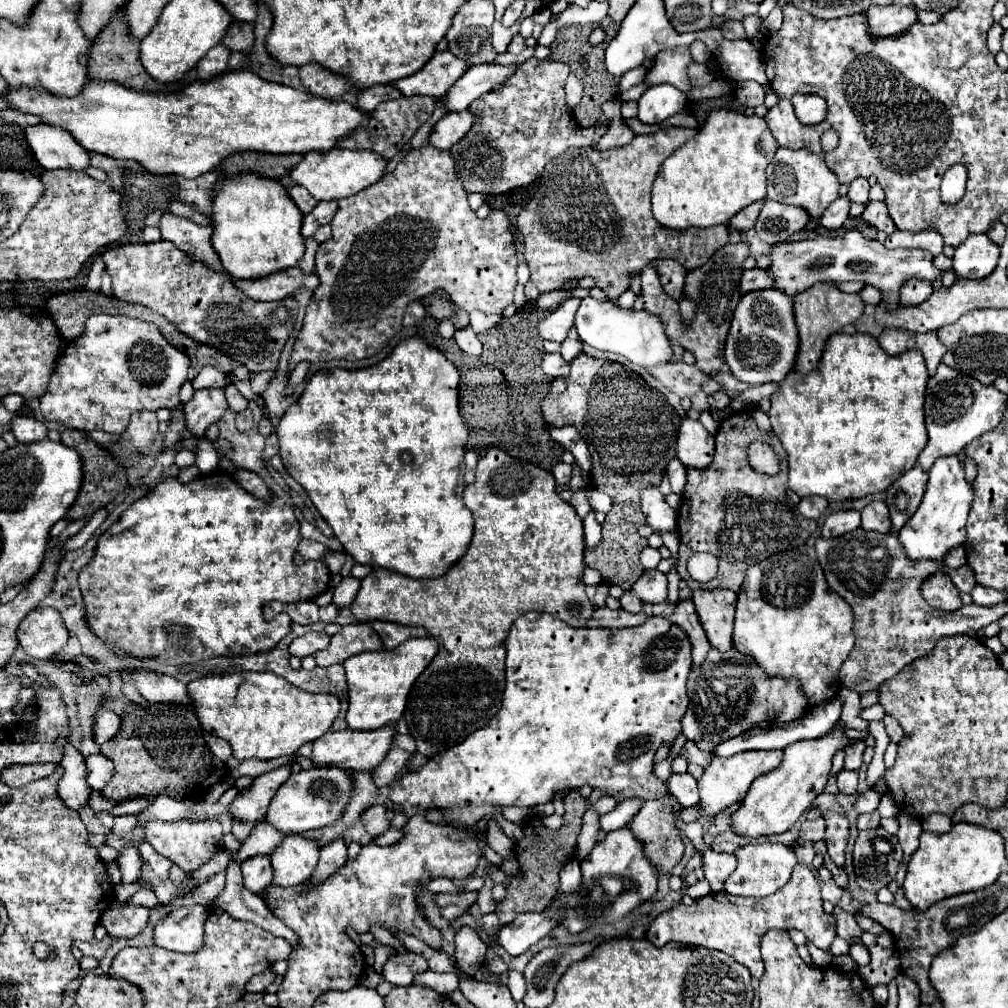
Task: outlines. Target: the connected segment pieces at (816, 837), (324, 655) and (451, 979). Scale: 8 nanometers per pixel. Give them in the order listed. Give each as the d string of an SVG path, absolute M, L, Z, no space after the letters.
M818 817L814 821L804 821L802 827L800 827L800 839L810 841L810 843L822 841L824 839L824 829L826 829L826 823L824 823L822 817Z
M356 623L342 627L330 641L330 645L314 655L318 667L330 667L344 663L348 657L364 651L380 651L382 641L370 623Z
M428 971L428 973L420 973L420 977L416 977L414 985L416 987L430 987L440 995L448 995L450 991L456 989L456 985L458 985L456 981L458 981L458 975L454 975L454 973L442 973L440 975L440 973Z

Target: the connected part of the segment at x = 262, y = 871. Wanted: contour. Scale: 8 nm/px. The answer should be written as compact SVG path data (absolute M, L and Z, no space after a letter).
M257 855L241 864L244 887L252 893L262 893L272 883L273 868L269 855Z

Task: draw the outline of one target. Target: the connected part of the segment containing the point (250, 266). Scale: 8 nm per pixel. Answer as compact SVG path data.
M236 175L232 179L218 177L212 217L212 247L216 249L222 267L234 279L266 277L268 273L296 267L304 257L306 247L300 233L302 213L276 179L258 175Z

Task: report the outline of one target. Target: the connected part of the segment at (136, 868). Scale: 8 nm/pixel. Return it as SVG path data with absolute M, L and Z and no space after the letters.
M124 847L116 859L116 865L122 871L122 883L134 883L140 879L140 855L136 847Z

